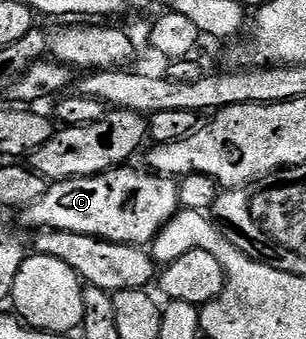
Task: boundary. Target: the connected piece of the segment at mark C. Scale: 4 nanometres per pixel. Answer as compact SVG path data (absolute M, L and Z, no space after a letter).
M117 167L105 173L95 173L93 177L71 177L65 181L51 182L42 196L23 210L25 223L32 228L32 231L57 229L100 237L103 241L113 241L123 245L151 246L161 227L168 224L181 208L180 187L173 178L151 171L139 173L136 169L128 168L132 167Z

